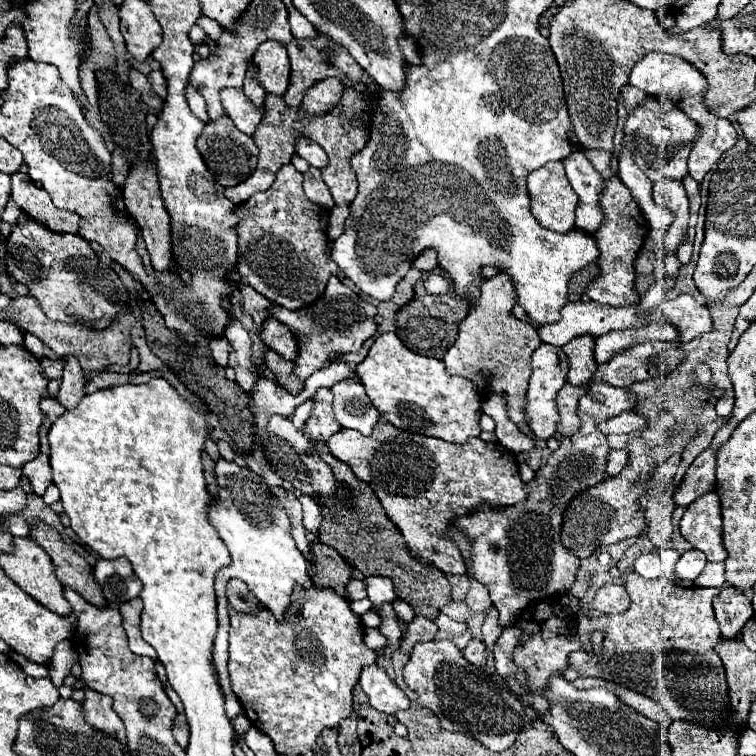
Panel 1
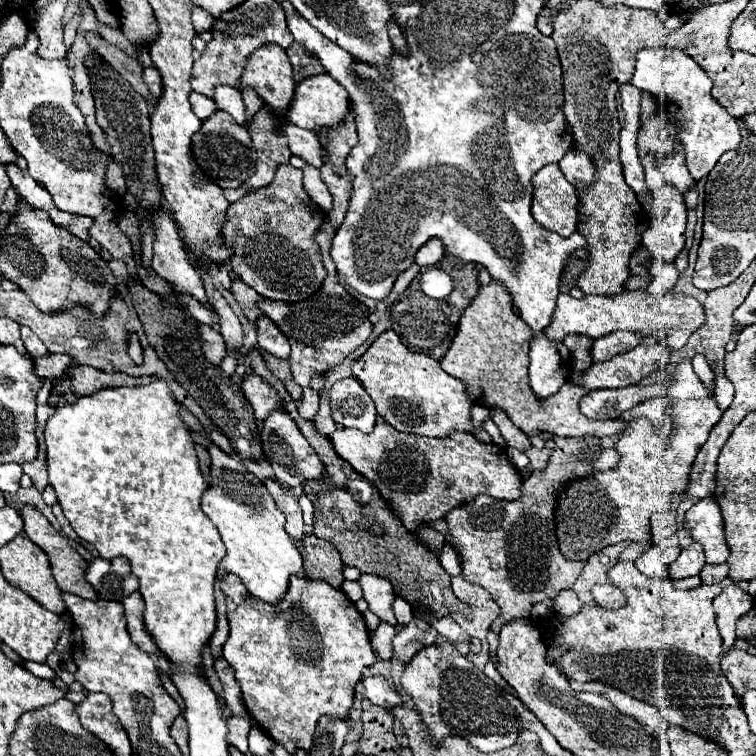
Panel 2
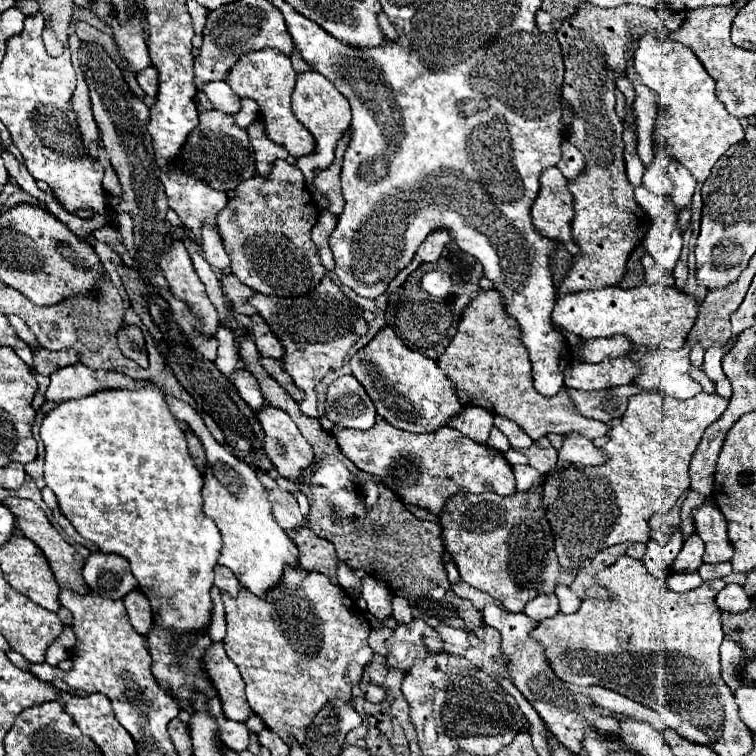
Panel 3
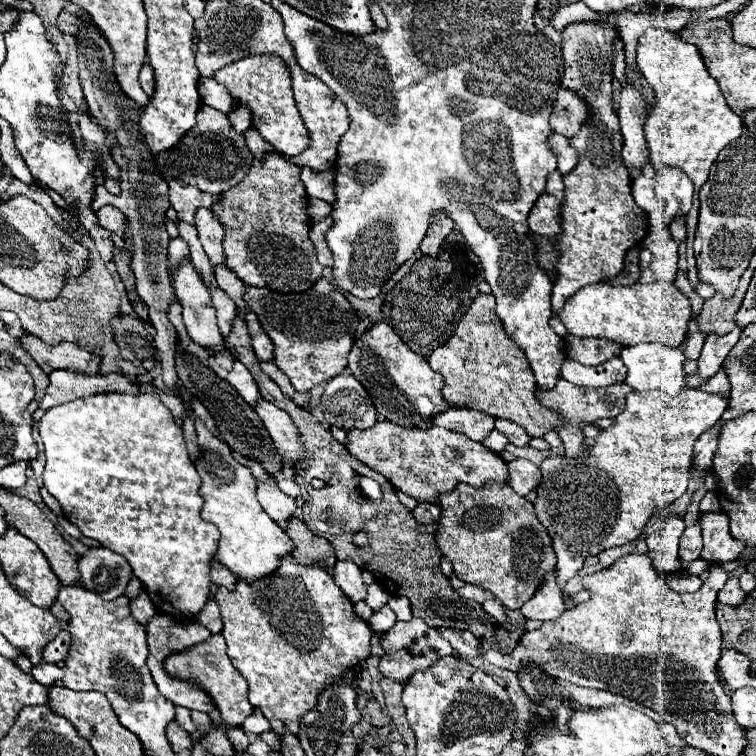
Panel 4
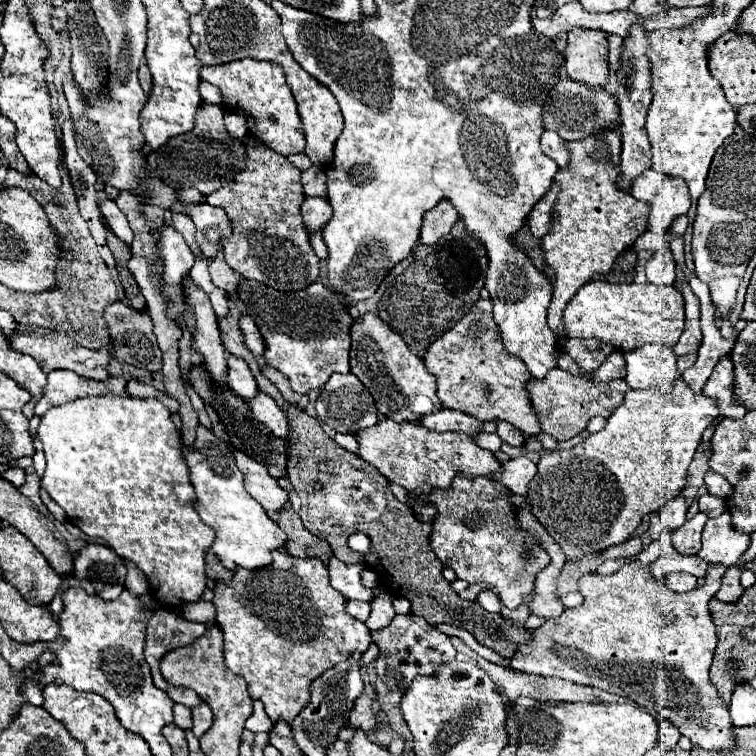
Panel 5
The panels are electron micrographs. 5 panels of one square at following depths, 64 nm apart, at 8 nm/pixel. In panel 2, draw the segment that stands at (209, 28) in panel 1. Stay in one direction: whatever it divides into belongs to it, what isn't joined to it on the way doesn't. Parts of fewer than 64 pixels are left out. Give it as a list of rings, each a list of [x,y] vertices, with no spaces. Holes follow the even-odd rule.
[[[198,6],[192,8],[192,22],[194,22],[196,32],[206,32],[206,30],[210,30],[210,28],[212,28],[212,20],[214,20],[214,18],[212,18],[208,12],[204,12],[202,8],[198,8]]]

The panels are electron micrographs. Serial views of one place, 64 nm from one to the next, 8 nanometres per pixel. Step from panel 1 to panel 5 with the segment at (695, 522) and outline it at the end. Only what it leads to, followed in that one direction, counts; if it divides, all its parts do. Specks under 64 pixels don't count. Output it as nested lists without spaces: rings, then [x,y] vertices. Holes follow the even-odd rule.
[[[728,512],[718,518],[710,518],[702,530],[702,548],[698,558],[704,562],[716,562],[724,566],[738,564],[750,546],[750,536],[732,528],[732,516]]]

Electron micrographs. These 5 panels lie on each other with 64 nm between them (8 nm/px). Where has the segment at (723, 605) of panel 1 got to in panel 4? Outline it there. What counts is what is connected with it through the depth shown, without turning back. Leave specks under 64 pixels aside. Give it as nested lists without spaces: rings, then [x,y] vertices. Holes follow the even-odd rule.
[[[730,576],[728,582],[726,582],[726,586],[724,586],[724,588],[720,590],[720,594],[718,594],[718,600],[724,602],[724,604],[728,604],[728,606],[738,606],[738,604],[742,604],[744,598],[746,598],[746,594],[744,594],[744,590],[740,588],[736,576]],[[734,650],[722,652],[722,658],[718,662],[720,674],[724,676],[730,690],[736,690],[740,686],[752,686],[752,676],[748,676],[748,672],[744,670],[744,656],[742,656],[742,666],[740,666],[740,662],[734,660],[734,654],[740,654],[740,652],[734,652]]]

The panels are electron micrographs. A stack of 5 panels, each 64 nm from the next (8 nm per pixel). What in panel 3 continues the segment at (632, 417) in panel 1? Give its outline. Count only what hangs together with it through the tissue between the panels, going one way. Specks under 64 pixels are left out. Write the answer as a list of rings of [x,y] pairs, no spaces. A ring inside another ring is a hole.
[[[480,290],[480,294],[466,306],[464,320],[460,320],[460,330],[452,338],[450,346],[436,358],[436,366],[448,374],[450,380],[454,380],[456,396],[464,406],[480,406],[492,414],[510,418],[524,428],[532,440],[538,440],[548,432],[564,436],[572,430],[595,440],[608,432],[604,422],[580,416],[572,408],[566,392],[558,392],[552,398],[536,392],[528,352],[520,342],[518,324],[502,310],[502,298],[496,290]]]

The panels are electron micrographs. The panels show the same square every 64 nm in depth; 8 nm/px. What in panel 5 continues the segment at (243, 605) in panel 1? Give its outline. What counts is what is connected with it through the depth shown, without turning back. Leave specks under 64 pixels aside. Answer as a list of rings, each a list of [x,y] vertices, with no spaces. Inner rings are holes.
[[[212,550],[206,552],[206,574],[212,578],[212,580],[224,580],[226,584],[230,582],[232,578],[232,572],[226,570],[220,560],[216,560],[216,554]]]

